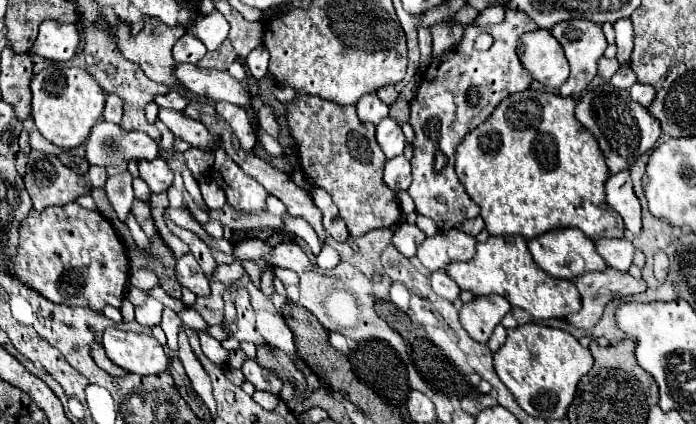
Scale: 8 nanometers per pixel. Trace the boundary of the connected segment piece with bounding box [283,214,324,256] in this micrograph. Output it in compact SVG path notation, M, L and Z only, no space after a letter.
M289 214L284 215L283 222L285 230L303 239L306 244L310 246L310 250L312 250L312 254L314 254L314 256L318 256L318 254L320 254L320 250L322 250L324 242L319 240L318 235L308 222L303 218L290 216Z

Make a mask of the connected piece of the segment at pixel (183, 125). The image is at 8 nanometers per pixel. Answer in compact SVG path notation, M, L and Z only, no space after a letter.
M160 110L158 116L160 116L160 120L168 126L168 130L176 138L186 140L190 146L200 148L200 150L214 150L216 148L216 142L212 138L212 134L200 122L190 120L190 118L184 118L176 110Z

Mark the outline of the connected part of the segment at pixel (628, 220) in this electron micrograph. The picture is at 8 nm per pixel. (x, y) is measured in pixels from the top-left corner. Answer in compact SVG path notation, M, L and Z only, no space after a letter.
M620 170L620 174L610 174L604 188L606 188L606 202L622 216L626 228L634 234L640 234L642 212L640 212L640 202L632 190L630 172Z

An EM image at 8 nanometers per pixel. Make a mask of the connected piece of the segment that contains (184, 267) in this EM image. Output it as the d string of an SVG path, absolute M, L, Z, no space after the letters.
M184 254L178 262L176 262L176 278L180 282L180 286L188 288L190 292L194 292L196 296L208 296L210 294L210 286L208 286L208 278L204 276L204 272L200 270L196 258L192 258L192 254Z

